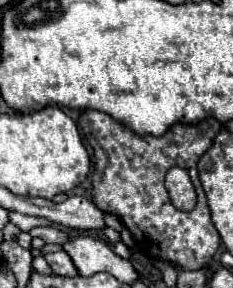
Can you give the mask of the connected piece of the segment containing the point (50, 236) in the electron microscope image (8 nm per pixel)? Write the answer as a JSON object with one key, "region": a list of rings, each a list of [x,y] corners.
{"region":[[[34,227],[30,231],[30,235],[32,237],[40,237],[46,243],[58,243],[58,245],[62,245],[68,239],[66,231],[60,231],[60,229],[54,229],[54,227]]]}

